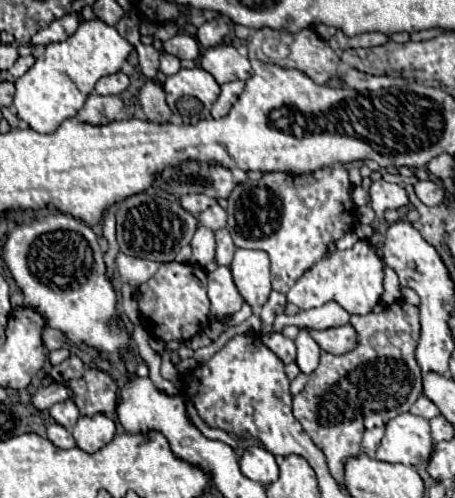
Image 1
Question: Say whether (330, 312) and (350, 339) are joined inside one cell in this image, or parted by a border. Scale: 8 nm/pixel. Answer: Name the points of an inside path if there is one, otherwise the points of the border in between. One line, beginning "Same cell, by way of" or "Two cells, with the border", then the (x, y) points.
Two cells, with the border (310, 330), (322, 331), (325, 329), (332, 329), (333, 327), (342, 327), (343, 325), (350, 324)

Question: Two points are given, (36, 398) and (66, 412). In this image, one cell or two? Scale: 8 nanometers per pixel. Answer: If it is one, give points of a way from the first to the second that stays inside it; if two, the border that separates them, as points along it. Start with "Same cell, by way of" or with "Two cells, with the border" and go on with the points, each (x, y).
Two cells, with the border (47, 413), (47, 411), (51, 409), (53, 405), (55, 405), (55, 403), (60, 403), (61, 401), (66, 401), (68, 398), (70, 398)

